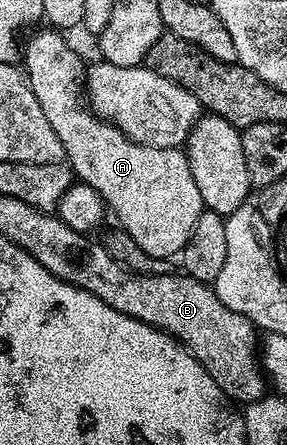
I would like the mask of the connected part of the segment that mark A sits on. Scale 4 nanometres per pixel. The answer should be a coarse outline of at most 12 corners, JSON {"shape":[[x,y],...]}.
{"shape":[[53,27],[24,72],[65,160],[140,251],[177,258],[204,208],[181,148],[128,139]]}

